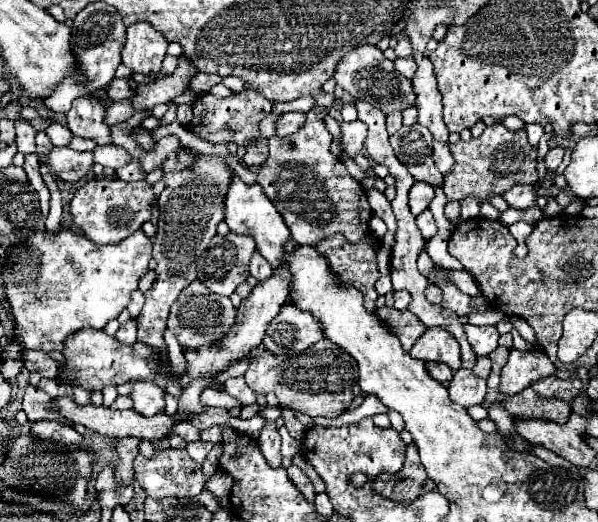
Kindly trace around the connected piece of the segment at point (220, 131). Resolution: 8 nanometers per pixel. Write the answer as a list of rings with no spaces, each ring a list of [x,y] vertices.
[[[242,91],[236,93],[232,97],[220,99],[214,97],[210,93],[200,95],[196,99],[196,103],[192,105],[192,121],[188,123],[188,129],[196,135],[202,137],[206,141],[210,141],[212,145],[222,145],[222,143],[236,143],[236,145],[248,145],[248,137],[258,137],[258,163],[266,161],[268,157],[268,139],[260,137],[258,133],[258,123],[272,111],[272,101],[268,101],[264,95],[260,95],[258,91]]]

